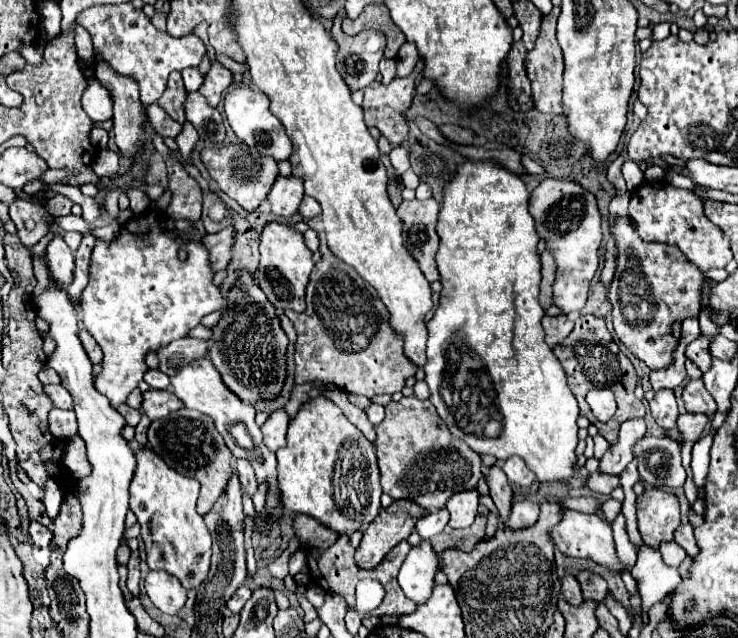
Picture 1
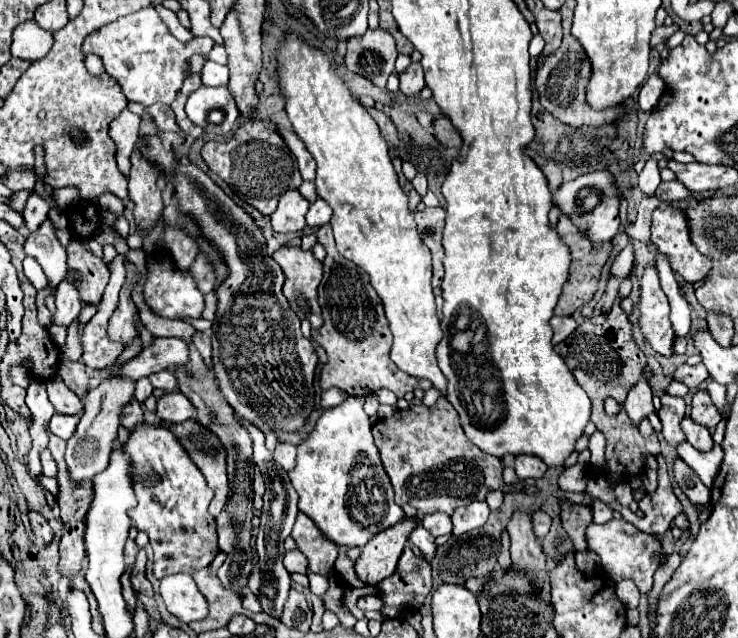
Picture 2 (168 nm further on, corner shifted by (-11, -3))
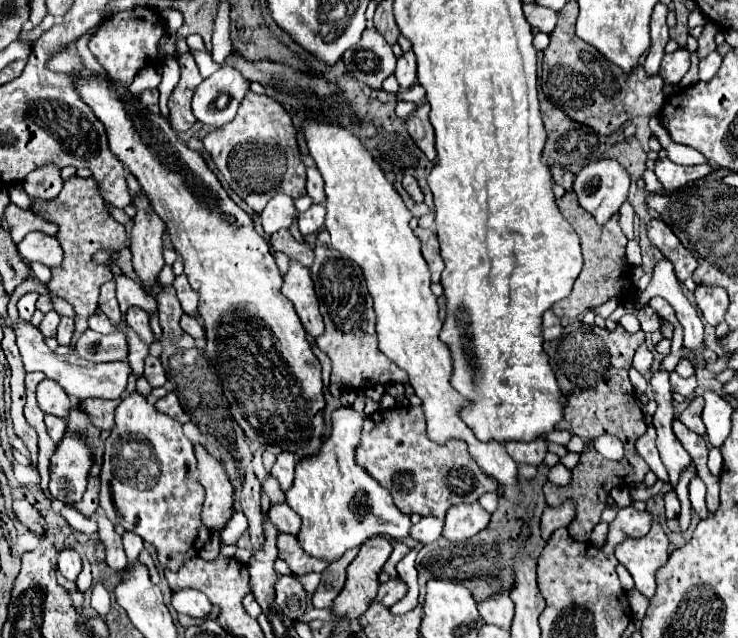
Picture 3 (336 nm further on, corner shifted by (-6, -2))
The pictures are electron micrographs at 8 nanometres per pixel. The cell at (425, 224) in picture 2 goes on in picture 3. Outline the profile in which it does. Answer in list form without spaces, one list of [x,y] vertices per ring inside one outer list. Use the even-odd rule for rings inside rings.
[[[417,227],[415,229],[415,235],[419,237],[421,241],[421,253],[423,253],[423,259],[427,261],[429,265],[429,271],[431,271],[431,281],[433,283],[439,283],[439,277],[441,277],[441,271],[443,271],[443,259],[439,255],[439,245],[437,245],[437,237],[431,229],[421,229]]]

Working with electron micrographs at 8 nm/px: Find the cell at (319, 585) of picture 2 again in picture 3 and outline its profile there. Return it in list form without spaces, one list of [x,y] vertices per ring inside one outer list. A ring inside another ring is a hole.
[[[353,407],[333,411],[333,431],[323,441],[321,453],[303,459],[295,469],[295,483],[285,493],[287,505],[301,517],[297,539],[307,555],[323,561],[339,559],[347,549],[359,547],[375,535],[387,535],[395,539],[409,537],[411,519],[403,515],[389,491],[381,487],[367,471],[355,463],[355,447],[363,427],[365,413]]]

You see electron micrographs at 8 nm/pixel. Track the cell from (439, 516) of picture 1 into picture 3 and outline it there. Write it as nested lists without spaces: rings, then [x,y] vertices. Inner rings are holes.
[[[421,517],[417,525],[411,527],[411,539],[419,543],[433,543],[435,539],[441,537],[443,531],[443,521],[435,517]]]

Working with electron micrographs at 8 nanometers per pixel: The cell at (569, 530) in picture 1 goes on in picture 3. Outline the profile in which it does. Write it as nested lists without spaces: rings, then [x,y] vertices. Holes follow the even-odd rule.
[[[659,521],[653,523],[651,531],[641,539],[625,539],[615,547],[615,557],[621,565],[627,567],[631,577],[635,579],[635,587],[645,595],[653,597],[657,583],[655,573],[661,565],[667,563],[669,539]]]

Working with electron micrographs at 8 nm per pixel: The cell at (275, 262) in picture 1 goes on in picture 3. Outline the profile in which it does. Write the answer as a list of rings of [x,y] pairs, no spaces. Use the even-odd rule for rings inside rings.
[[[297,263],[289,265],[289,271],[285,275],[283,283],[283,295],[293,303],[305,331],[315,339],[323,335],[323,317],[319,313],[317,295],[313,291],[313,281],[307,267],[299,267]]]

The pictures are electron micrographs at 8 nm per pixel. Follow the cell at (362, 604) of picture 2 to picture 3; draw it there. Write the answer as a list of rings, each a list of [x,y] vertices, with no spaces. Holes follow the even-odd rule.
[[[389,579],[387,583],[381,583],[375,599],[383,601],[387,607],[391,607],[397,601],[401,601],[405,595],[407,595],[407,585],[401,579]]]

